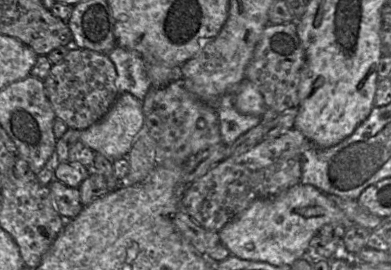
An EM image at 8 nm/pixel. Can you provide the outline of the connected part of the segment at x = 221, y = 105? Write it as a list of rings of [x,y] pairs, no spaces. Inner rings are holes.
[[[234,92],[223,94],[214,104],[219,124],[222,142],[230,145],[242,134],[259,124],[261,117],[243,114],[234,105]]]

